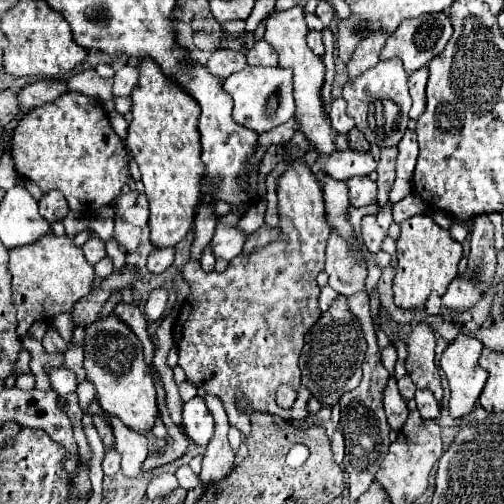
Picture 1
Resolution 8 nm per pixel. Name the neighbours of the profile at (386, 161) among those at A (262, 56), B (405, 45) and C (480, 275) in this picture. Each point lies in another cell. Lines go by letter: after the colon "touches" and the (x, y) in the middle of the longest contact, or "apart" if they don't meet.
A: apart
B: apart
C: apart

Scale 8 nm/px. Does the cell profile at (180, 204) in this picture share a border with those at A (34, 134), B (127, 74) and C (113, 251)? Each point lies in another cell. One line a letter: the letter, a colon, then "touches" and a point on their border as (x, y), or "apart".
A: touches (126, 147)
B: touches (137, 79)
C: apart

